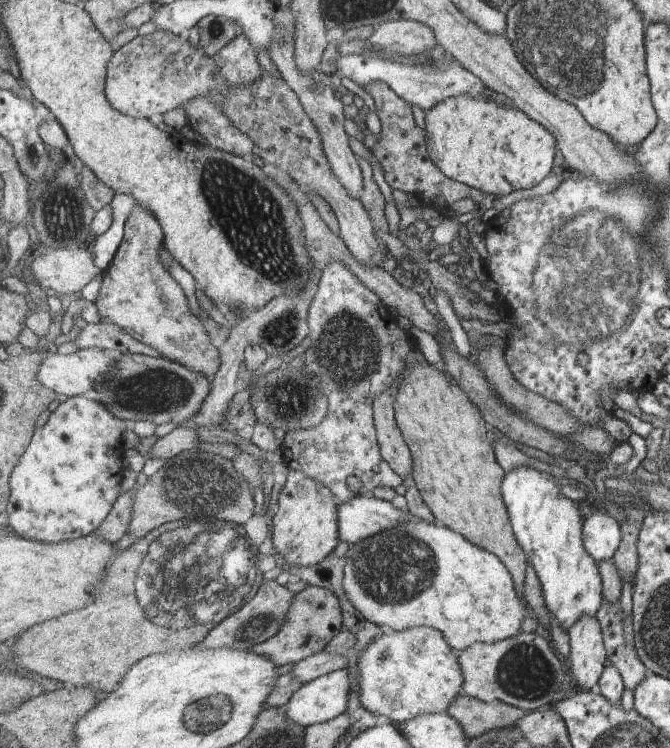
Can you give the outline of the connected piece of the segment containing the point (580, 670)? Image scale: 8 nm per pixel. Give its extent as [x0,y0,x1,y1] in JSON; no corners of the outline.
[565,616,609,690]

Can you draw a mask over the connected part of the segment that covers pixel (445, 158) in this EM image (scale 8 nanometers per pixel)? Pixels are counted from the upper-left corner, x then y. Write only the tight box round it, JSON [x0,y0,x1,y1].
[425,96,556,194]

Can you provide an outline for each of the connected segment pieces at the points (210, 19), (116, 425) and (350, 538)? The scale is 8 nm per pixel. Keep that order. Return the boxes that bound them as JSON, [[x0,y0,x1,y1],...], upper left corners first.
[[197,14,243,58],[8,395,133,544],[339,494,415,546]]

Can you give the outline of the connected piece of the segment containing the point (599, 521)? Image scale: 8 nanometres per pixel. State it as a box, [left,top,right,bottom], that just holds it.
[583,506,622,563]

